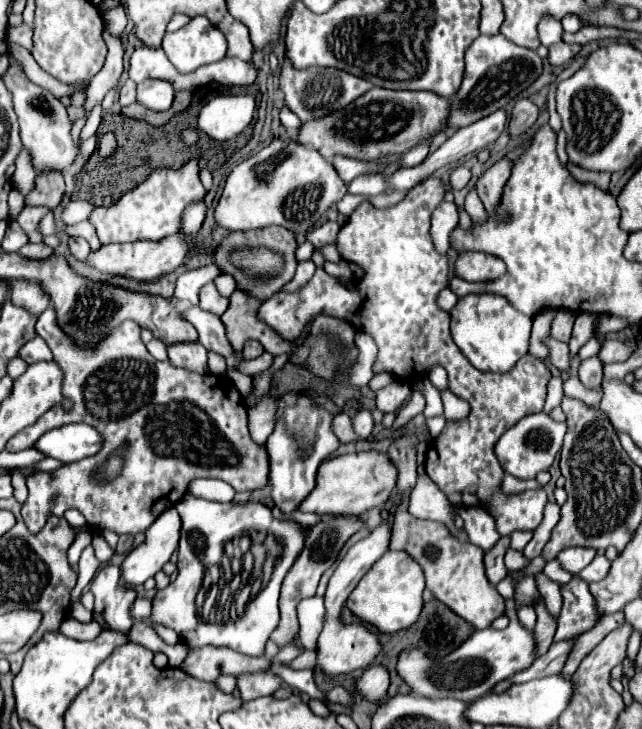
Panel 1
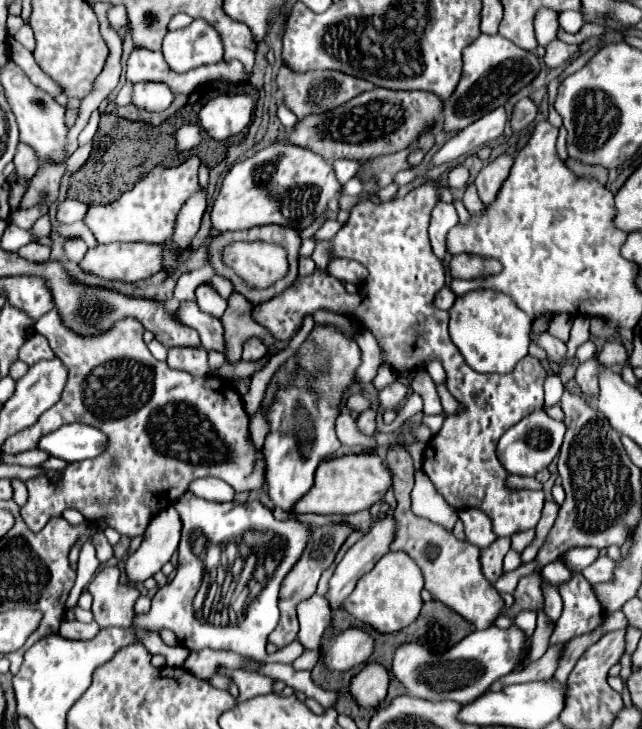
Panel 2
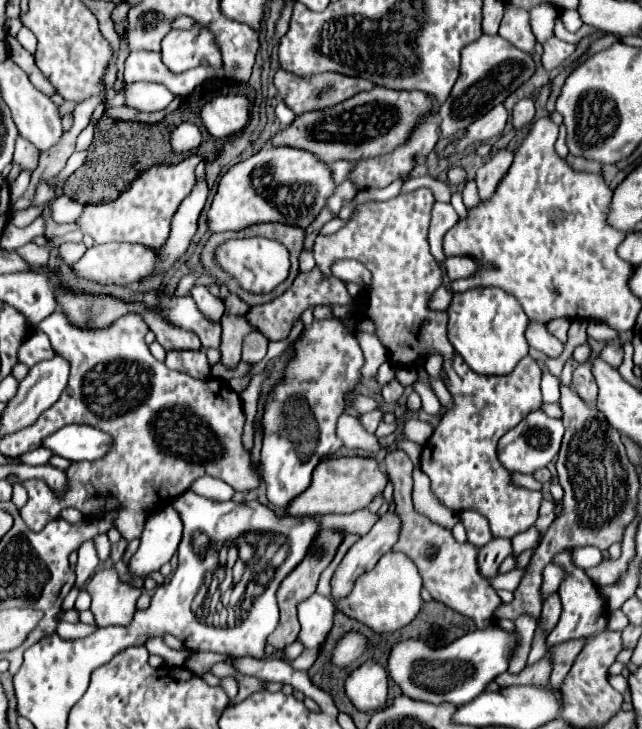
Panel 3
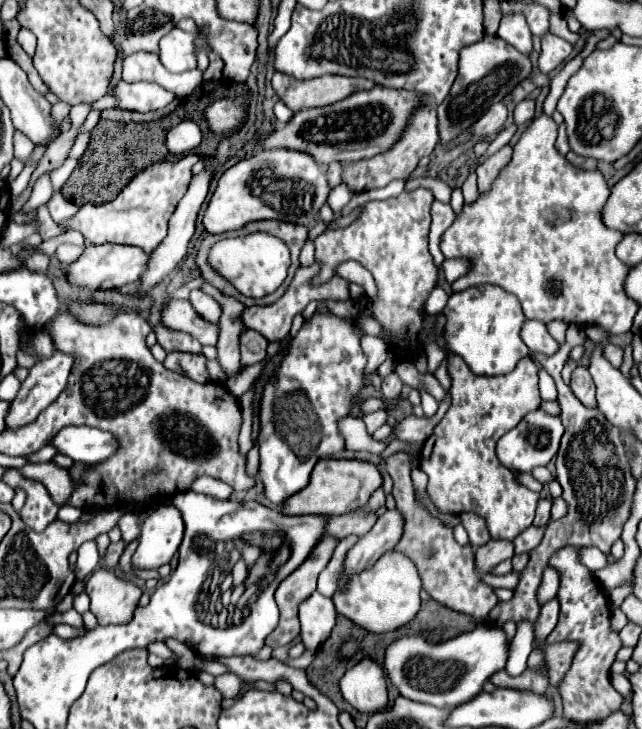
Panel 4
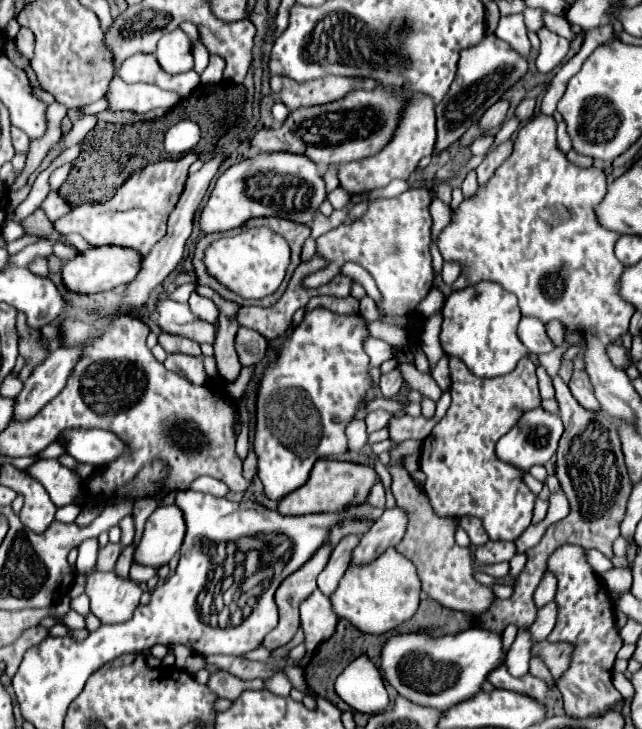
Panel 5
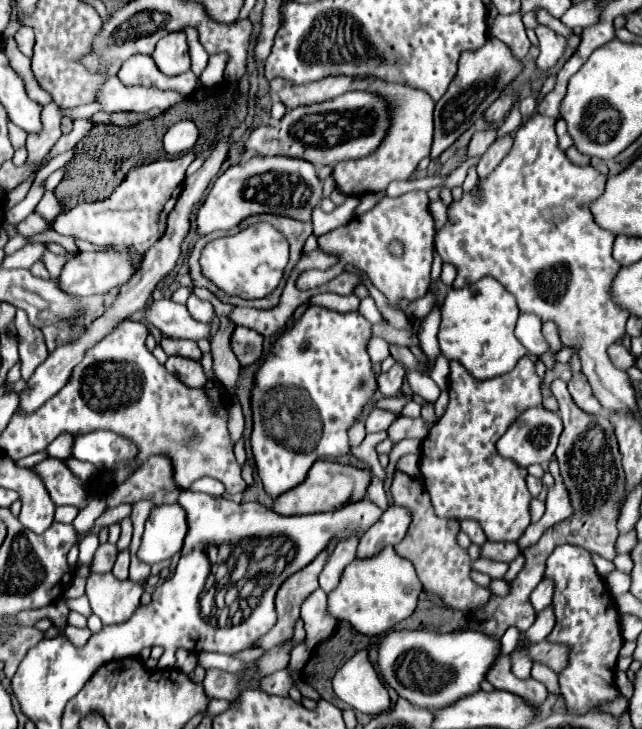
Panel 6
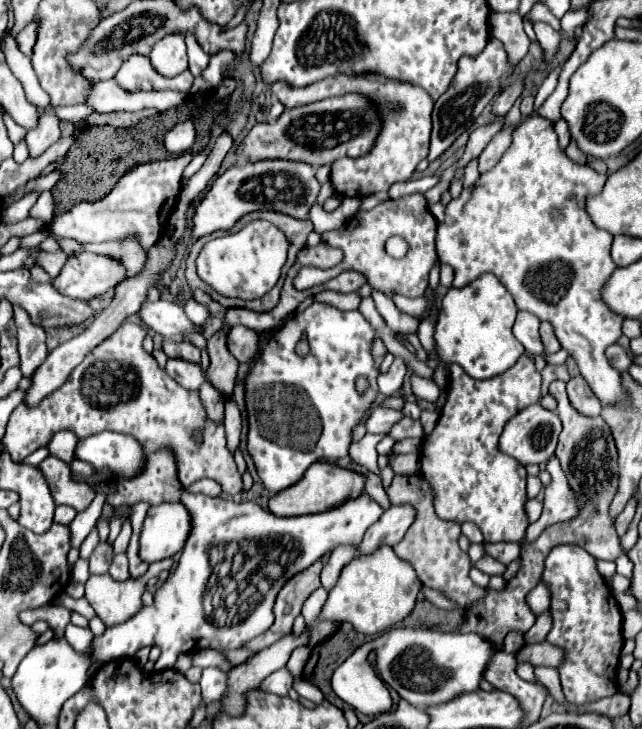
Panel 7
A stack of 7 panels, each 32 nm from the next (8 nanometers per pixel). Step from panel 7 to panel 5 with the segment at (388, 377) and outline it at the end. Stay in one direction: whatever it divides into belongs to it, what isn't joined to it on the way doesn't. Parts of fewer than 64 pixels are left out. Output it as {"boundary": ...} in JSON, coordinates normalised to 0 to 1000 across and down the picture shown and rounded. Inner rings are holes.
{"boundary":[[[617,502],[614,508],[607,508],[604,513],[595,513],[592,516],[592,535],[595,535],[595,540],[601,543],[601,546],[614,546],[620,538],[623,538],[623,532],[626,532],[626,513],[623,513],[623,505]]]}

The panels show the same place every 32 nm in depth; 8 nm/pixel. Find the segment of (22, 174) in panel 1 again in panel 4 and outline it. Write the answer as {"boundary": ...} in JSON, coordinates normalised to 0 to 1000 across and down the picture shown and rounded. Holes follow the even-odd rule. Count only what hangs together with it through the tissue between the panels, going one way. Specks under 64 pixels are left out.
{"boundary":[[[22,178],[22,206],[25,206],[22,214],[34,217],[40,222],[50,211],[50,203],[53,203],[53,198],[31,178]]]}

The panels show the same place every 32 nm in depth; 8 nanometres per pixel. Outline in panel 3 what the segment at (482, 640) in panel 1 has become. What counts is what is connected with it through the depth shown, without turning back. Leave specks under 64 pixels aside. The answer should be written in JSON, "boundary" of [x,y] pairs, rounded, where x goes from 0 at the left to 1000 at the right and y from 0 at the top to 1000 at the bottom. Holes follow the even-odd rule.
{"boundary":[[[760,859],[754,864],[729,867],[704,883],[688,889],[670,889],[657,878],[636,875],[623,878],[607,889],[604,897],[604,927],[623,941],[626,952],[642,960],[673,963],[673,966],[707,966],[720,968],[754,949],[757,938],[776,925],[791,919],[798,892],[804,886],[804,870],[791,870],[776,859]]]}

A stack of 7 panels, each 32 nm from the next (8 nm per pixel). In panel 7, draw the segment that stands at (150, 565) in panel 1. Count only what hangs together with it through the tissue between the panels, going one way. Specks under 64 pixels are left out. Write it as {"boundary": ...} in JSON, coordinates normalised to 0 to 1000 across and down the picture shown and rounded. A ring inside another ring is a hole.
{"boundary":[[[283,689],[234,694],[218,730],[218,765],[243,771],[280,757],[296,733],[296,702]]]}

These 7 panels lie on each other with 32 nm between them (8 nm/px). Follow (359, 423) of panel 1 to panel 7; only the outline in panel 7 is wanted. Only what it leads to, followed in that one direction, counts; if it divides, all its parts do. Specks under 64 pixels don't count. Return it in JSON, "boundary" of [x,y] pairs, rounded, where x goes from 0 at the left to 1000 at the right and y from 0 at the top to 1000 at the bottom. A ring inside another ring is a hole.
{"boundary":[[[586,557],[576,568],[576,573],[570,576],[570,587],[579,595],[604,595],[607,587],[626,576],[629,568],[626,562],[614,562],[614,560],[598,560],[598,557]]]}

